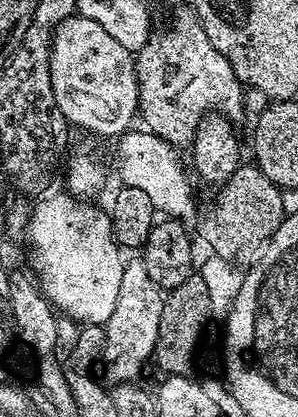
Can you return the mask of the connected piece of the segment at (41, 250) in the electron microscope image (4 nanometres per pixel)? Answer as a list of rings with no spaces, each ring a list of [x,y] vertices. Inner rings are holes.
[[[63,194],[36,203],[31,210],[26,237],[32,241],[32,263],[40,274],[38,283],[57,312],[80,325],[103,325],[114,313],[118,289],[122,289],[126,255],[116,240],[107,210],[99,211],[92,204],[95,202]]]

